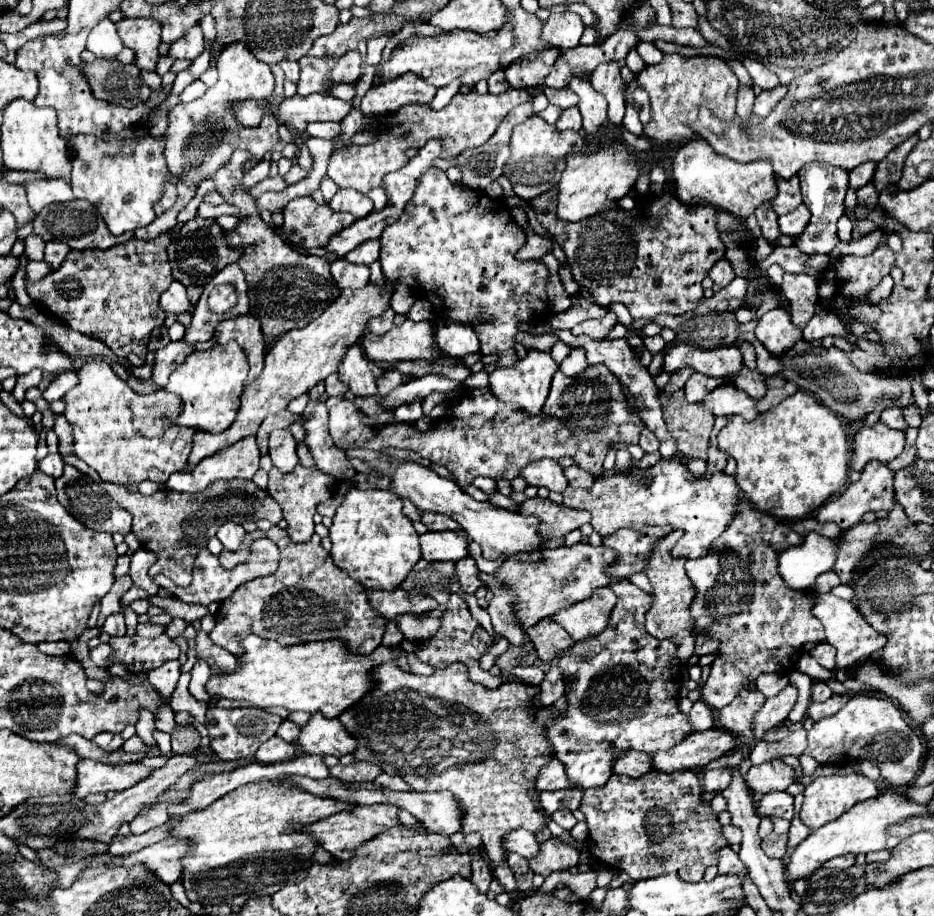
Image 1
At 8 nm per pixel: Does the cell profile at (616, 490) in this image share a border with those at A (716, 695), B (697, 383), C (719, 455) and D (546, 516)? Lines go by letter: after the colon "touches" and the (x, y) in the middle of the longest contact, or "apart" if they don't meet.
A: touches (720, 533)
B: apart
C: touches (713, 472)
D: touches (579, 509)

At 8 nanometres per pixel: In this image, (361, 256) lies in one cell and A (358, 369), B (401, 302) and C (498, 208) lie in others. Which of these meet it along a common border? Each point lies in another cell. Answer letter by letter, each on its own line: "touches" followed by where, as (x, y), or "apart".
A: apart
B: apart
C: touches (379, 249)

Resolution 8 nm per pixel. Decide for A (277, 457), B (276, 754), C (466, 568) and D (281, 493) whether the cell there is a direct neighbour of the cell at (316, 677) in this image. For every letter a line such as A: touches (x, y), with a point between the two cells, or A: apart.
A: apart
B: apart
C: apart
D: apart

